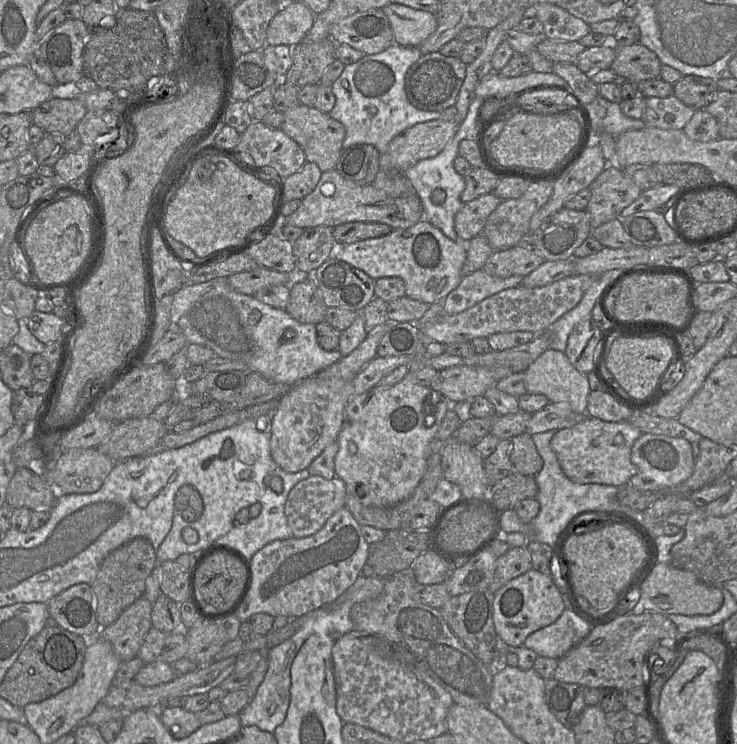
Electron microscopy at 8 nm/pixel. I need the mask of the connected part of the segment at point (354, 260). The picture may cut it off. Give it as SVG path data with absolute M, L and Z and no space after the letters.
M423 217L415 225L405 229L392 230L385 236L347 245L335 244L330 258L347 262L374 280L384 277L399 277L405 283L405 296L432 304L443 301L459 285L466 260L466 242L449 239Z

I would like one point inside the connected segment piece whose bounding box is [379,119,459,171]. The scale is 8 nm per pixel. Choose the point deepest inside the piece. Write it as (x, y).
(424, 140)

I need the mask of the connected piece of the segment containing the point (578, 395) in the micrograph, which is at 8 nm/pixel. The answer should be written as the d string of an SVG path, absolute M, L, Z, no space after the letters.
M546 350L525 370L524 385L527 394L542 394L550 403L568 405L578 414L587 412L587 398L591 392L589 378L570 363L564 352Z

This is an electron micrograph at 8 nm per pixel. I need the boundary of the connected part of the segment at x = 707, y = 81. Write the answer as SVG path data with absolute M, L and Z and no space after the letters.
M696 75L683 76L673 86L673 95L695 111L705 109L719 91L716 80Z

